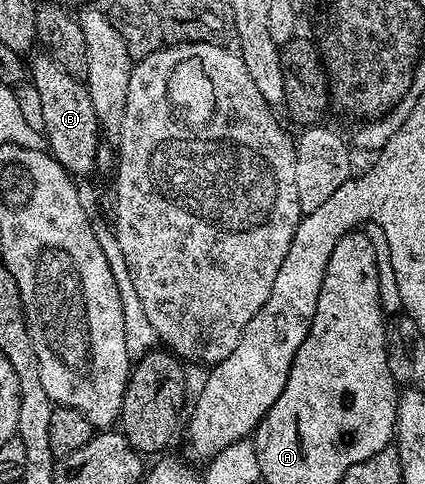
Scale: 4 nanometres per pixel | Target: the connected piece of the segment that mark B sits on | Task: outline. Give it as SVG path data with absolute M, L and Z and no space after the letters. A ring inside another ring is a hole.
M49 54L42 55L30 57L29 80L35 83L35 92L39 95L39 116L43 119L41 131L46 147L65 171L77 178L90 177L91 171L97 168L101 129L86 83L65 71Z

